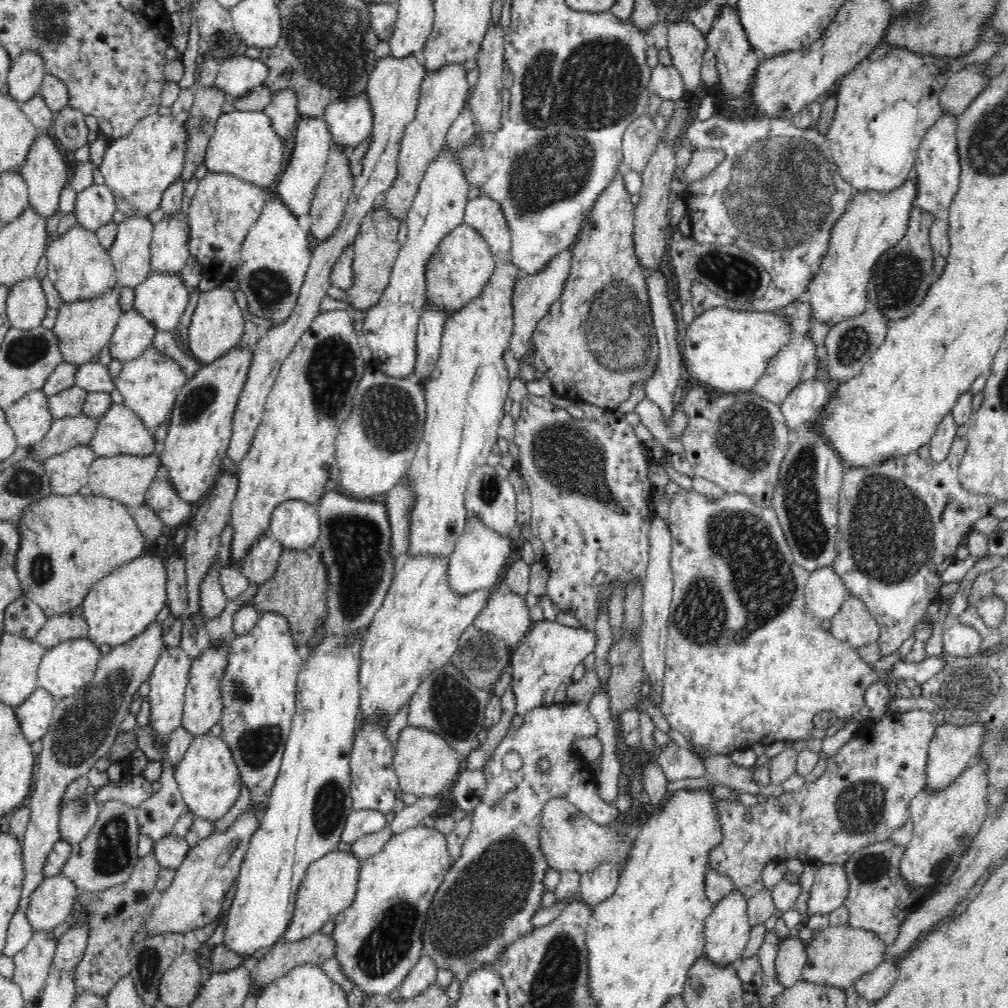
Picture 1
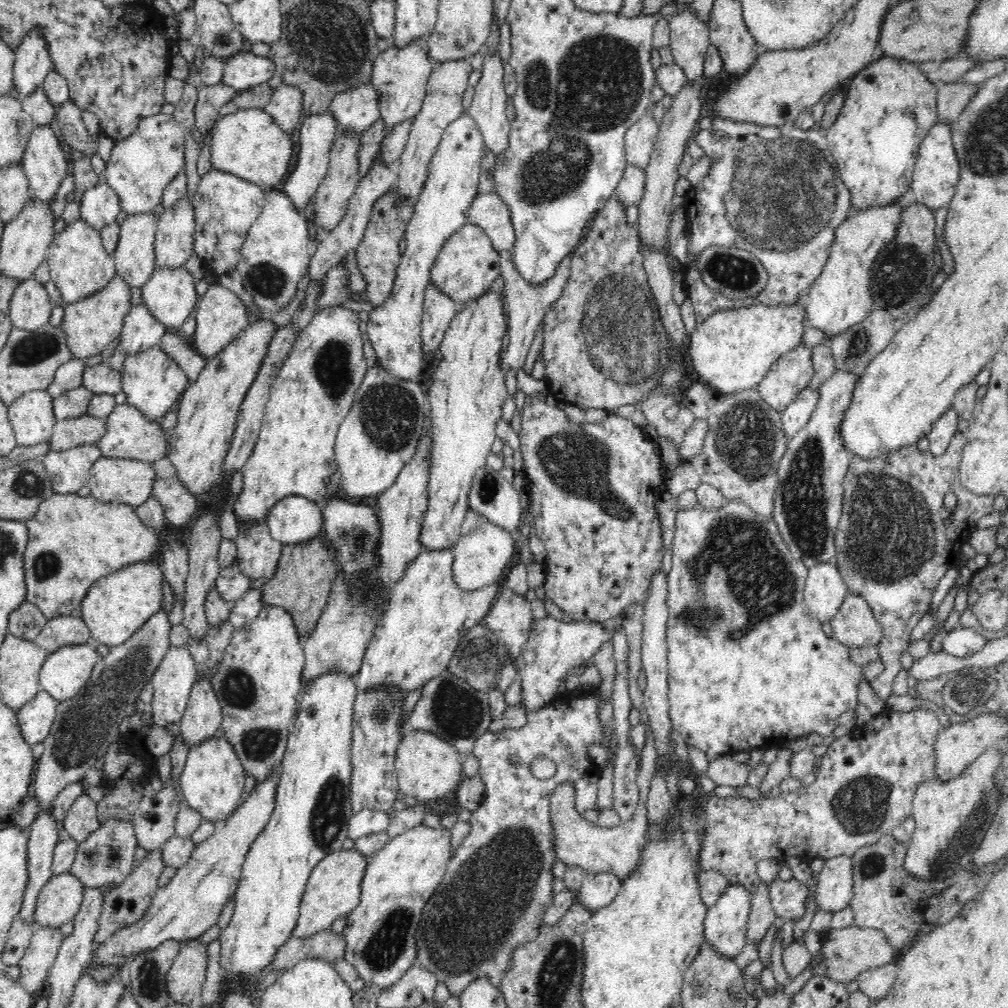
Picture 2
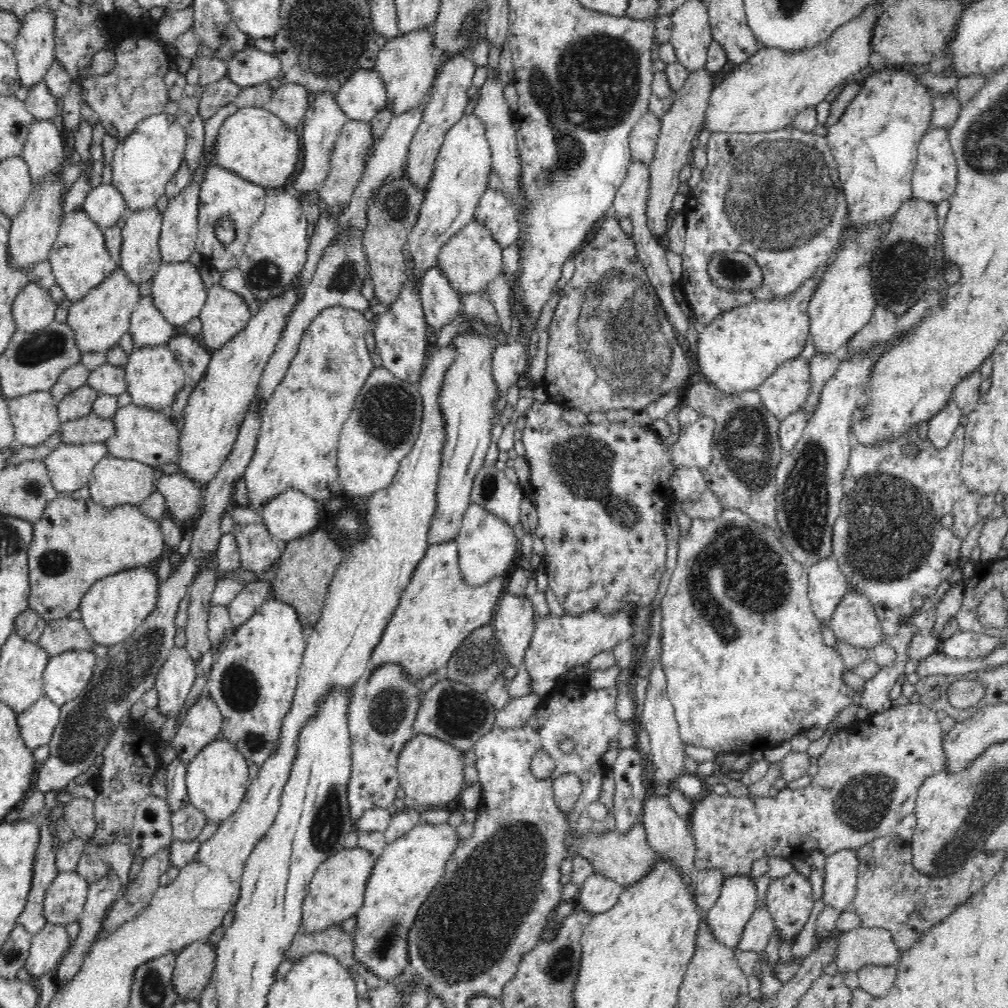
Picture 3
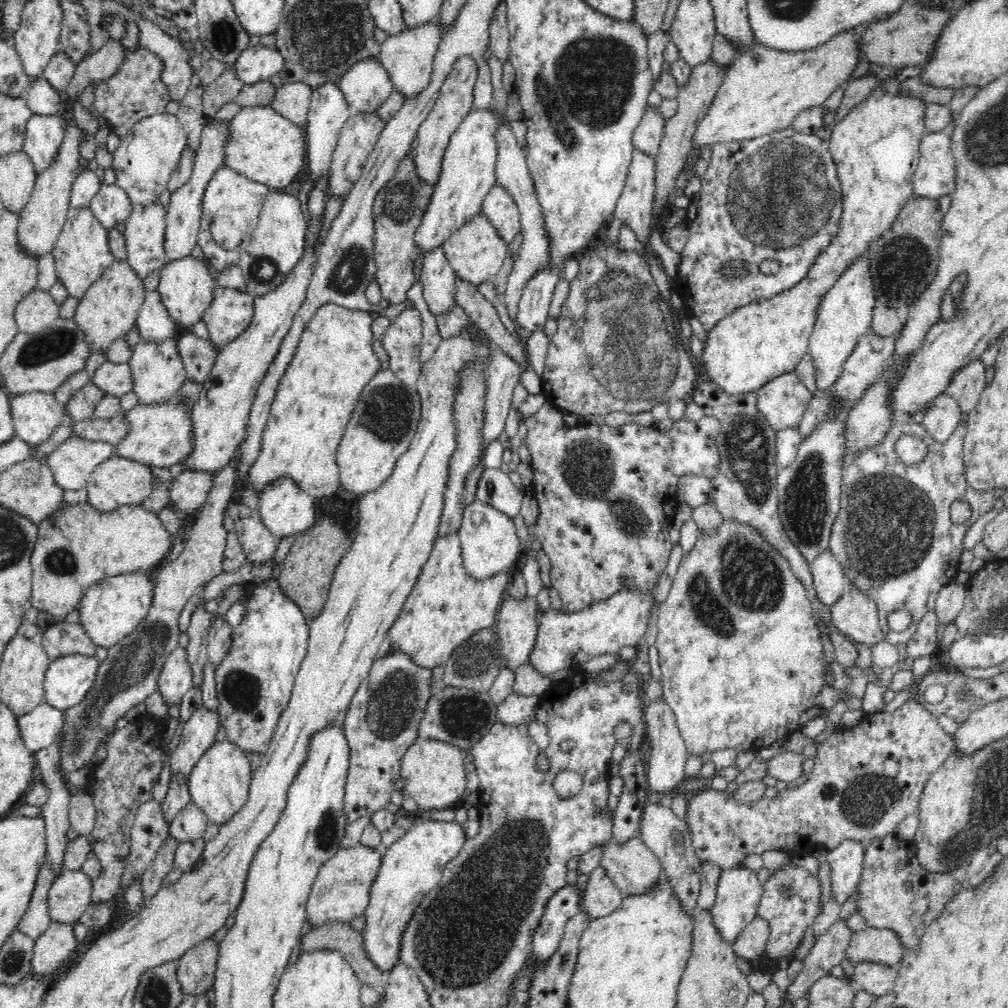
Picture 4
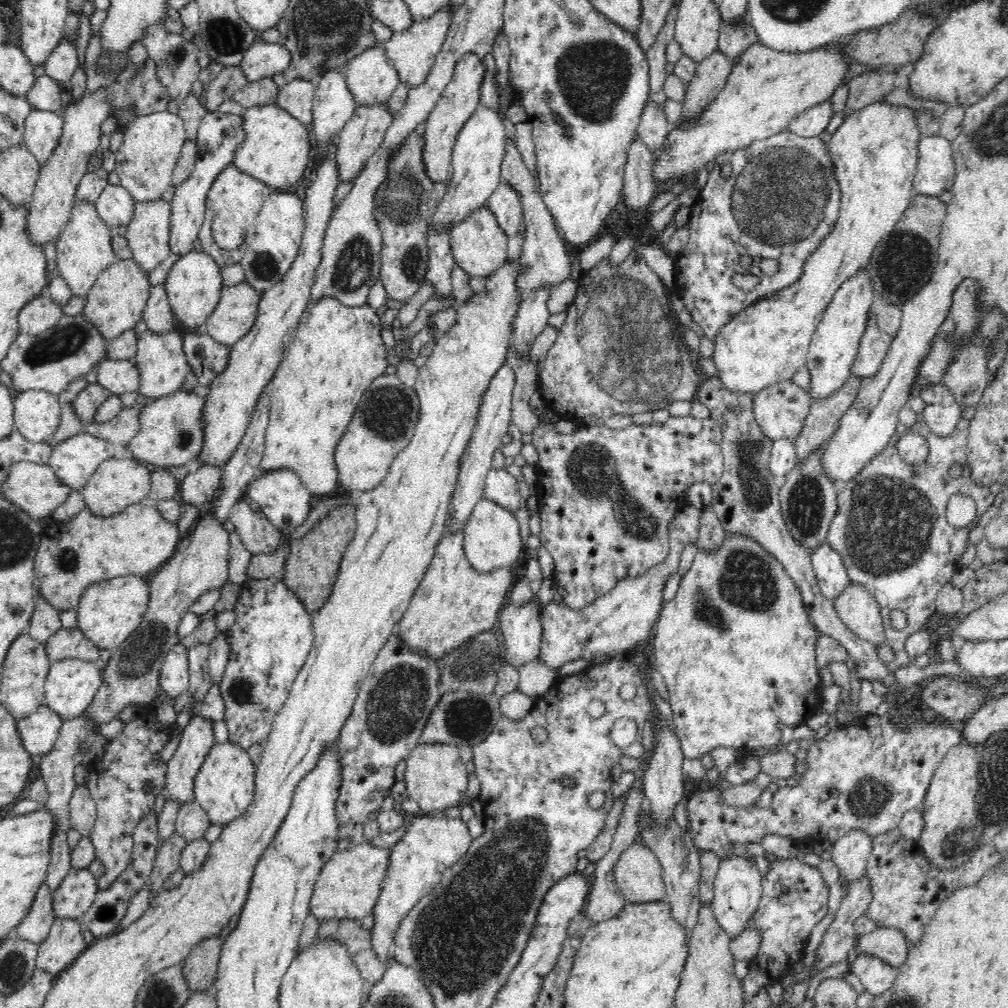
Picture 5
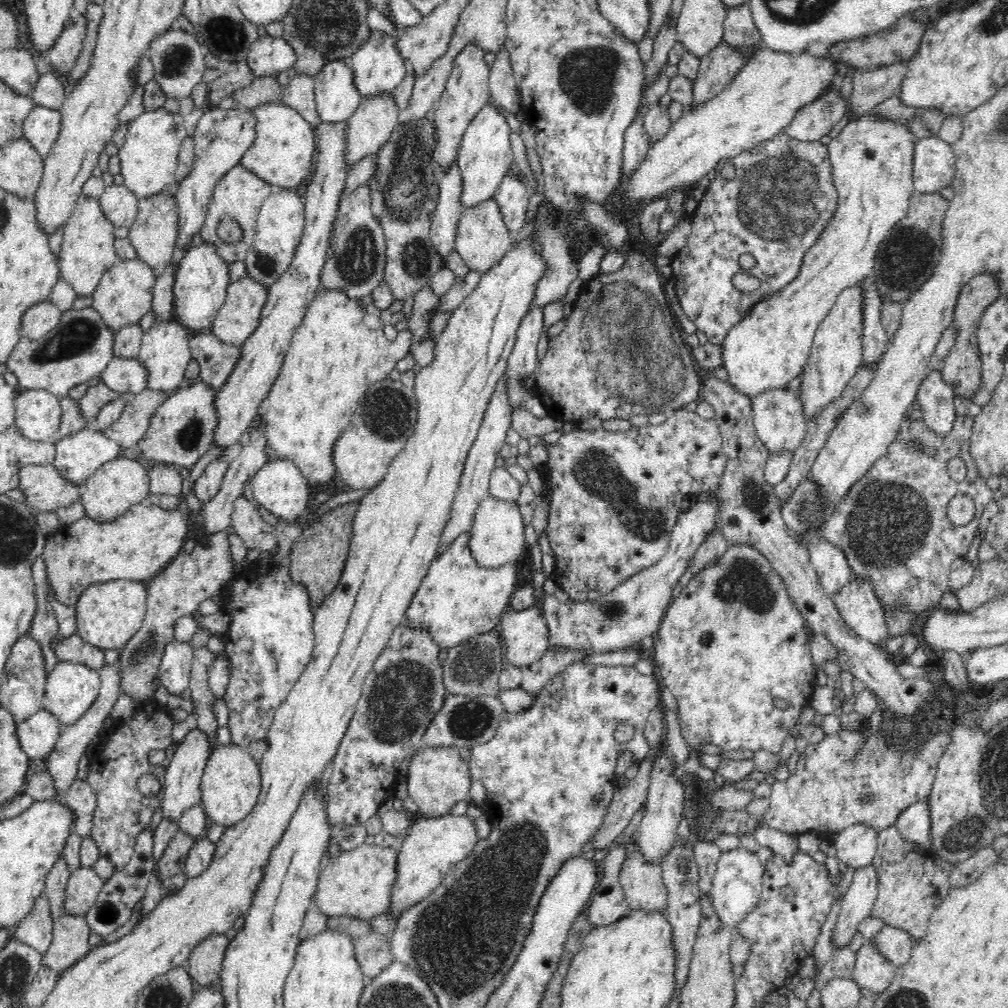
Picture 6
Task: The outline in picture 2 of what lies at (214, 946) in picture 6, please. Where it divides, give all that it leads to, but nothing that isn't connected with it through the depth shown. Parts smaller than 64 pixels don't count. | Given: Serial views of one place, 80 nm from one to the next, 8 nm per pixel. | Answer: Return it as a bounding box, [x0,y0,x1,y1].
[166,940,208,1007]

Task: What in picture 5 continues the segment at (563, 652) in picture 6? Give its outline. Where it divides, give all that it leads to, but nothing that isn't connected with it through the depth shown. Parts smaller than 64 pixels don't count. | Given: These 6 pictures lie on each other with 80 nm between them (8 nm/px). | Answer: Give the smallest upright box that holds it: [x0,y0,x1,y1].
[517,658,558,698]

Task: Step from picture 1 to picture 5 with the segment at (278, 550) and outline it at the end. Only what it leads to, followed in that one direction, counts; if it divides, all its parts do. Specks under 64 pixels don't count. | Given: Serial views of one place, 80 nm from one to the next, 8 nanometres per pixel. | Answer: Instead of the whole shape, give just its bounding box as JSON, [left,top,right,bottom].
[229,499,281,558]

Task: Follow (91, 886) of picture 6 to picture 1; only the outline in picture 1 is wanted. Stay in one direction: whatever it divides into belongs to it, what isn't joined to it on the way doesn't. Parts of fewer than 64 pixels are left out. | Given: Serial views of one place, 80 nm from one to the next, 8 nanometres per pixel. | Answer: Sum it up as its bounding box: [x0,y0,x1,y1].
[24,874,79,931]

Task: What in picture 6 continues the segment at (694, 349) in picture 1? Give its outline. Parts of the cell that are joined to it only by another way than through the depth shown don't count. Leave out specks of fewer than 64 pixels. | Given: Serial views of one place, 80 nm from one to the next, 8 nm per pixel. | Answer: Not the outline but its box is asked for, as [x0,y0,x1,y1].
[721,112,916,398]

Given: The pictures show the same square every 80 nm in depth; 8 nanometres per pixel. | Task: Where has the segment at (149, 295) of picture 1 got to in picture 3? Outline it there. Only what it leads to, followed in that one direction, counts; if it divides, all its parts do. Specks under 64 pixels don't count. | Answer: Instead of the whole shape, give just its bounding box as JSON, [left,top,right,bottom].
[152,261,208,326]

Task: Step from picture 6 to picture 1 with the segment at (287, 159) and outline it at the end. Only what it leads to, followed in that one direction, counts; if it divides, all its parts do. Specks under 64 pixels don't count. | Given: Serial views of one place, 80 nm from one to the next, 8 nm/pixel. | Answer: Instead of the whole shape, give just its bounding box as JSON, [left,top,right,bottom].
[203,109,286,188]

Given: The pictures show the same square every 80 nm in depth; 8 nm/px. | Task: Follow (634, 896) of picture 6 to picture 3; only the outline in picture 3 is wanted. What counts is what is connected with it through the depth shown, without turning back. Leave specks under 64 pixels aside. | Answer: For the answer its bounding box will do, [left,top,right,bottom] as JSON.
[566,822,657,888]

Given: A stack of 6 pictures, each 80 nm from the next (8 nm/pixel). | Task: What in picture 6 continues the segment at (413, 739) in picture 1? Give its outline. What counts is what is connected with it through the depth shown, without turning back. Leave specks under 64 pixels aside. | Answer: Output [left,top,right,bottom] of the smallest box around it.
[408,747,471,817]

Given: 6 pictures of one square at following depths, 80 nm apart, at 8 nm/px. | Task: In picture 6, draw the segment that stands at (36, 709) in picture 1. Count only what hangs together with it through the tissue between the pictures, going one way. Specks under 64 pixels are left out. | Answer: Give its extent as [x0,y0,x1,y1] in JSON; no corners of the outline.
[17,707,61,760]

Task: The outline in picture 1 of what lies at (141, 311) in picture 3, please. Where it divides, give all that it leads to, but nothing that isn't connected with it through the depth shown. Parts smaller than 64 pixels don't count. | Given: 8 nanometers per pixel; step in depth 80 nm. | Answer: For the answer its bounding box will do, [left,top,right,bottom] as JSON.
[108,310,157,362]

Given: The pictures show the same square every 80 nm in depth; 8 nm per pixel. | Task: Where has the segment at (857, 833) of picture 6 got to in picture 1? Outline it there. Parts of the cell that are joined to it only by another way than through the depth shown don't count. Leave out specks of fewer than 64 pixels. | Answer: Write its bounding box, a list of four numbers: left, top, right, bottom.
[807,864,849,915]

